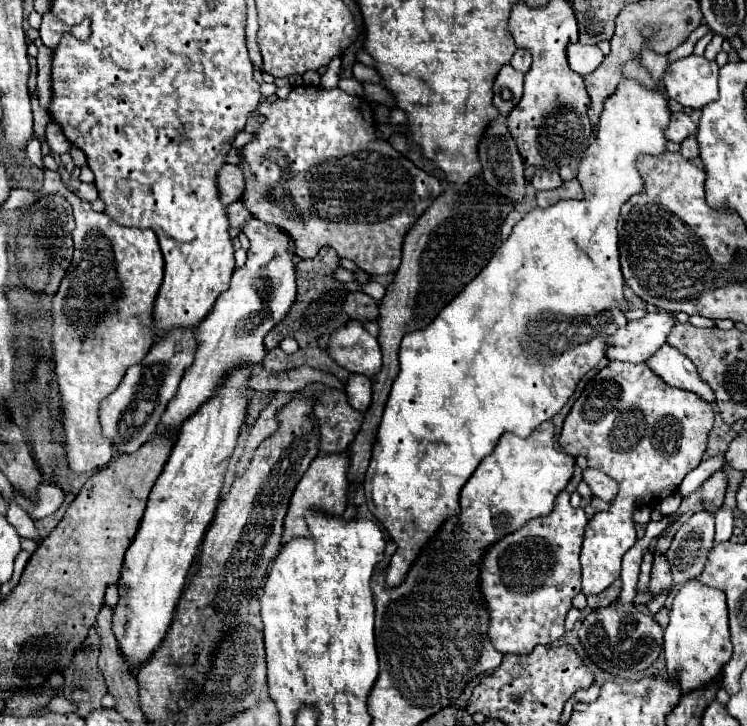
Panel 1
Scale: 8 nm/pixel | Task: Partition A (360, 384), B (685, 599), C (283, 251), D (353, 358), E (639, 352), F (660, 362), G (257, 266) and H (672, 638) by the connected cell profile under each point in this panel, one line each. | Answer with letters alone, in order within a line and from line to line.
A
B H
C G
D
E
F

